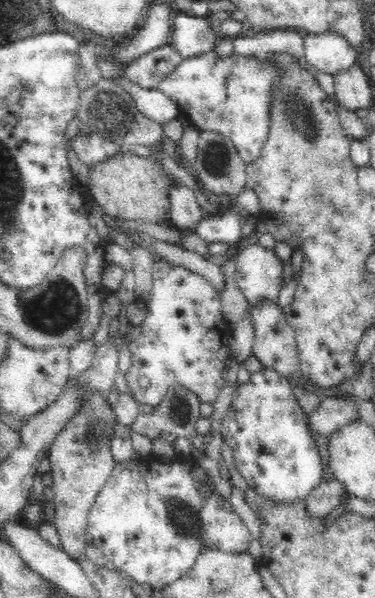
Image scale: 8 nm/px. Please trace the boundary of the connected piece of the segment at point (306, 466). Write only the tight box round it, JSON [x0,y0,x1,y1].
[221,364,322,500]

